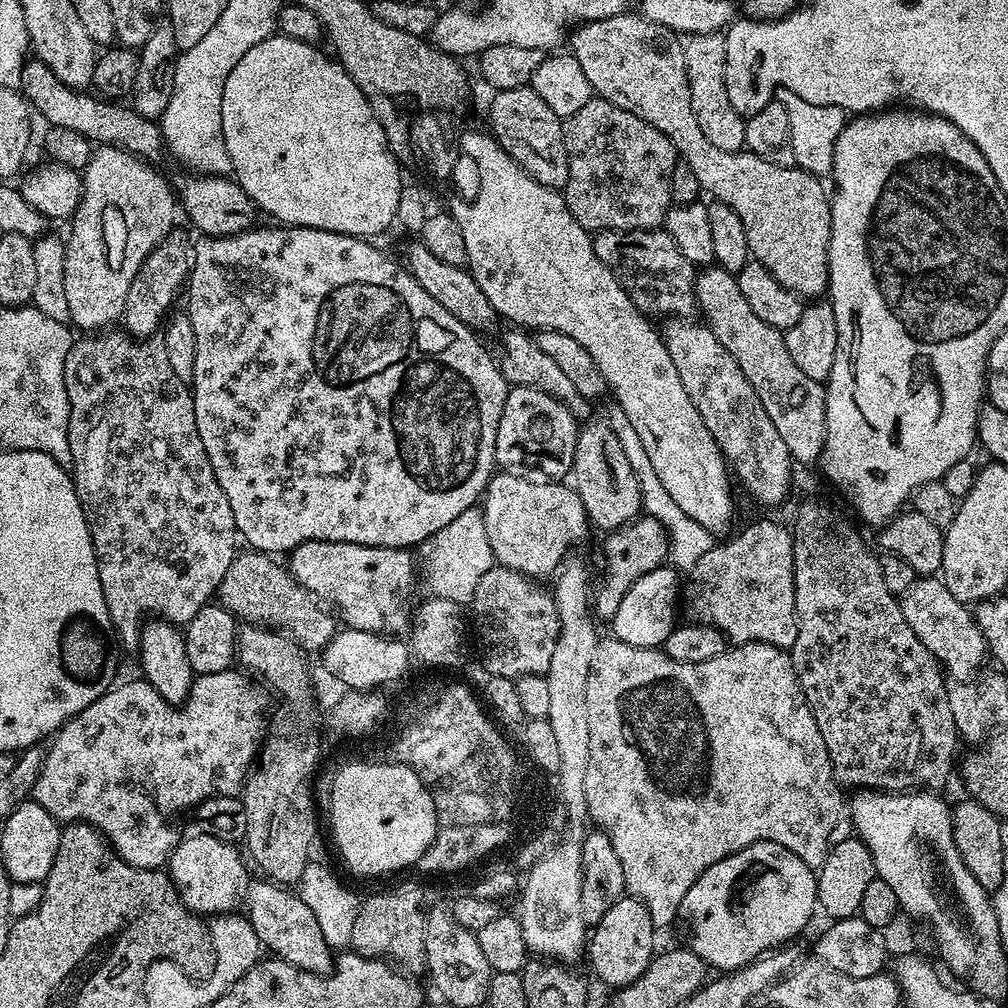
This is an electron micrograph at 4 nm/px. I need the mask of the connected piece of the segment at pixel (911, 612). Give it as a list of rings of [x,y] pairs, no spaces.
[[[940,578],[917,579],[910,590],[903,592],[899,601],[906,622],[910,622],[910,630],[918,634],[918,642],[922,642],[922,646],[934,654],[949,677],[964,682],[985,667],[984,656],[986,658],[989,655],[988,643],[976,625],[973,609],[954,598]]]

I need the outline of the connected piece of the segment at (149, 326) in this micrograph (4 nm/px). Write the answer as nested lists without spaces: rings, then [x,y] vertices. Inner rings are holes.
[[[176,239],[162,241],[146,258],[138,274],[134,274],[134,282],[130,282],[130,290],[124,299],[122,328],[137,340],[147,340],[157,333],[162,321],[169,315],[168,307],[175,302],[179,292],[181,295],[185,287],[190,271],[190,248]]]

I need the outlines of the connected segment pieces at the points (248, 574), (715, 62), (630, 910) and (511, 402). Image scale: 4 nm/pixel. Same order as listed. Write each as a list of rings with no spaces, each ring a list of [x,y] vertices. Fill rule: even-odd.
[[[237,551],[236,557],[230,562],[230,570],[226,570],[226,578],[222,578],[220,583],[220,607],[245,625],[263,626],[287,634],[308,654],[323,653],[324,647],[337,634],[337,617],[315,596],[309,594],[281,561],[279,564],[276,560],[279,559],[266,552]]]
[[[720,32],[692,34],[684,44],[686,58],[686,87],[692,99],[692,109],[702,128],[702,134],[714,142],[718,150],[739,152],[744,148],[745,117],[730,106],[730,94],[726,94],[726,42]]]
[[[625,894],[621,896],[619,900],[616,900],[614,902],[614,906],[610,906],[610,910],[606,910],[606,914],[603,916],[603,918],[591,929],[590,939],[587,941],[586,944],[586,960],[589,960],[589,962],[592,963],[593,974],[596,975],[602,983],[609,984],[609,989],[615,990],[618,988],[624,988],[628,984],[633,984],[635,980],[637,980],[637,978],[640,977],[642,973],[644,973],[644,971],[646,970],[646,966],[652,960],[652,957],[654,955],[654,947],[652,948],[652,943],[654,943],[656,940],[655,935],[657,936],[657,933],[652,927],[652,919],[650,918],[650,914],[646,910],[646,906],[642,902],[638,902],[634,897]]]
[[[517,384],[509,387],[502,418],[498,418],[496,463],[504,470],[537,468],[544,475],[541,477],[563,481],[572,471],[577,435],[578,421],[561,400],[538,388]]]

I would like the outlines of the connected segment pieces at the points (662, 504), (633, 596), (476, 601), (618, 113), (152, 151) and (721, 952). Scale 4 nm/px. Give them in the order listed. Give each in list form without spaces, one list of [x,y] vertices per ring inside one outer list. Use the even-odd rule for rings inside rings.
[[[619,406],[613,407],[613,412],[606,416],[606,421],[621,442],[622,449],[625,450],[626,457],[630,460],[630,466],[636,471],[638,482],[641,484],[643,511],[660,521],[664,526],[664,531],[668,533],[671,563],[677,569],[691,570],[698,562],[698,558],[702,558],[702,554],[706,554],[706,550],[712,548],[713,533],[707,532],[698,522],[694,522],[694,518],[682,514],[682,510],[678,510],[678,502],[674,502],[674,498],[670,498],[670,494],[666,494],[666,486],[662,486],[662,482],[658,482],[658,474],[654,474],[654,466],[650,466],[650,458],[646,458],[646,450],[642,450],[642,442],[634,430],[634,426],[630,426],[623,410]]]
[[[664,566],[638,578],[638,582],[634,582],[630,590],[626,590],[618,610],[612,615],[611,635],[630,646],[639,648],[660,648],[667,645],[669,634],[678,624],[676,608],[678,612],[678,601],[682,596],[682,580],[676,575],[678,572],[675,567]]]
[[[494,566],[482,574],[472,592],[470,624],[476,627],[476,640],[480,643],[480,656],[488,676],[517,681],[522,676],[544,676],[547,673],[558,642],[560,619],[553,593],[536,584],[539,583],[531,576]]]
[[[599,98],[588,100],[563,125],[568,180],[562,191],[576,221],[592,234],[607,228],[619,232],[659,229],[672,204],[672,175],[678,159],[670,138],[650,122]]]
[[[35,58],[25,59],[19,91],[35,111],[37,108],[48,119],[47,123],[51,126],[66,127],[67,130],[77,131],[85,139],[95,142],[97,145],[113,144],[116,148],[124,148],[127,152],[133,152],[135,156],[139,156],[140,159],[149,162],[156,162],[160,155],[165,155],[164,136],[160,133],[160,125],[157,121],[142,118],[137,114],[135,108],[131,106],[123,108],[120,105],[123,103],[109,102],[107,99],[97,98],[95,95],[92,95],[93,97],[87,96],[89,94],[87,91],[74,90],[70,86],[66,86],[57,78],[54,70],[50,70],[50,66],[46,62]]]
[[[759,840],[742,850],[731,852],[726,858],[722,858],[717,864],[706,869],[694,882],[694,886],[690,886],[690,890],[686,890],[686,898],[682,898],[679,919],[681,921],[685,920],[688,923],[689,930],[692,931],[692,937],[686,940],[687,947],[691,948],[694,954],[698,954],[709,967],[718,968],[717,971],[725,972],[743,968],[752,960],[756,960],[757,957],[773,950],[773,948],[787,945],[811,922],[812,911],[814,913],[817,911],[816,878],[817,873],[806,862],[802,862],[802,858],[798,858],[798,854],[786,850],[786,846],[778,846],[769,840]]]

